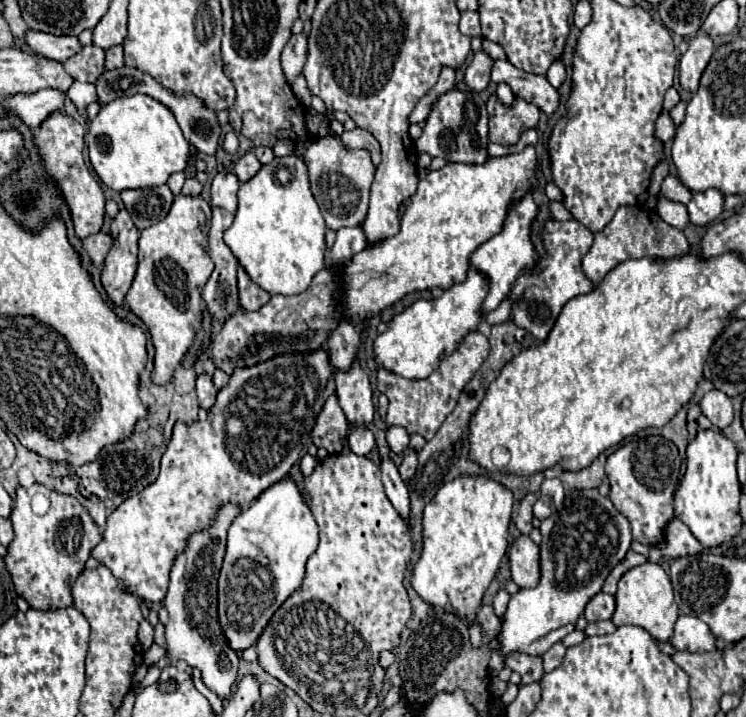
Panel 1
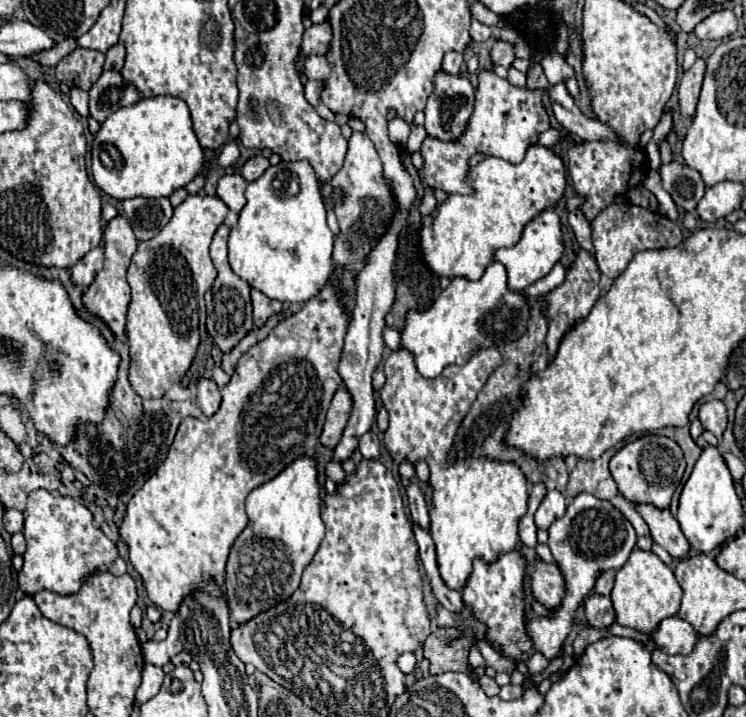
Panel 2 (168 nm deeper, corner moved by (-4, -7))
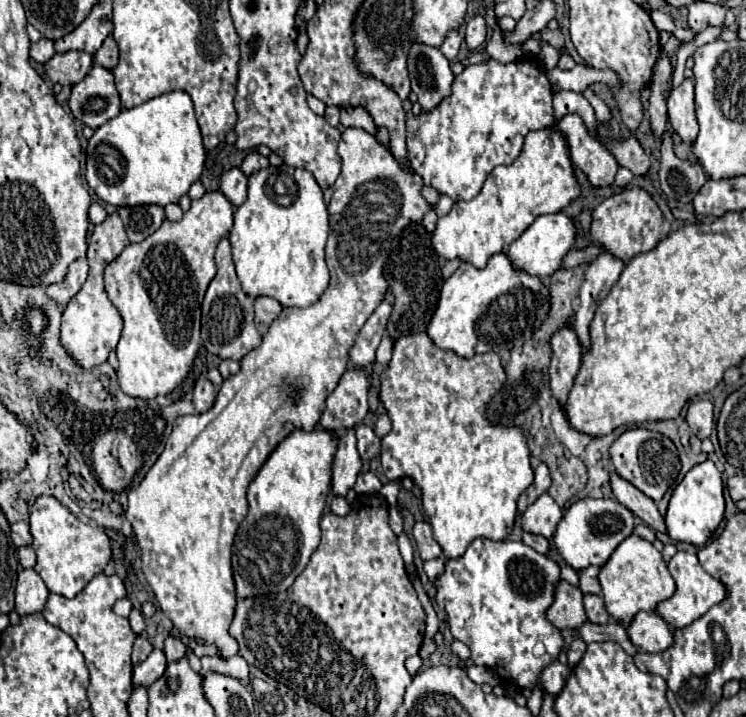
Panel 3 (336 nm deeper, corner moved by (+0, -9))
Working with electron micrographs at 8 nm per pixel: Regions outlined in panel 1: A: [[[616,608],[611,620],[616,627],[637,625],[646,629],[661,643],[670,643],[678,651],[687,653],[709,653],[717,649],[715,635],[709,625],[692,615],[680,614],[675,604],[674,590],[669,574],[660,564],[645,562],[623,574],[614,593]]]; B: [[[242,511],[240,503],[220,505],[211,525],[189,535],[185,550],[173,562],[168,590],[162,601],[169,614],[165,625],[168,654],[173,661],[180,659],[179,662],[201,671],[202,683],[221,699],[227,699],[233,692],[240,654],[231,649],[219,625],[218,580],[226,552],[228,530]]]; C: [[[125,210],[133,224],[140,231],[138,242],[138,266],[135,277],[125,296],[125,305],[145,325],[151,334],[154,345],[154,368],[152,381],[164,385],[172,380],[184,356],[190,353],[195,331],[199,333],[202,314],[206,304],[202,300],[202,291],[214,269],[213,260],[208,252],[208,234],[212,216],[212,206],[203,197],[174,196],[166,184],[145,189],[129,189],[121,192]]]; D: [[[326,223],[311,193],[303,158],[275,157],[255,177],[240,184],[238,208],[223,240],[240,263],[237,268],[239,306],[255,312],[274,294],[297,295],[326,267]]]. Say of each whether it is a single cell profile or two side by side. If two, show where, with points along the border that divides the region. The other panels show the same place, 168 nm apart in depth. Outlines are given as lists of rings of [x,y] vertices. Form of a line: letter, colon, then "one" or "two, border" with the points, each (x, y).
A: two, border (680, 614), (674, 622), (670, 642)
B: one
C: two, border (174, 196), (166, 215), (140, 232)
D: two, border (240, 266), (257, 284), (272, 295)

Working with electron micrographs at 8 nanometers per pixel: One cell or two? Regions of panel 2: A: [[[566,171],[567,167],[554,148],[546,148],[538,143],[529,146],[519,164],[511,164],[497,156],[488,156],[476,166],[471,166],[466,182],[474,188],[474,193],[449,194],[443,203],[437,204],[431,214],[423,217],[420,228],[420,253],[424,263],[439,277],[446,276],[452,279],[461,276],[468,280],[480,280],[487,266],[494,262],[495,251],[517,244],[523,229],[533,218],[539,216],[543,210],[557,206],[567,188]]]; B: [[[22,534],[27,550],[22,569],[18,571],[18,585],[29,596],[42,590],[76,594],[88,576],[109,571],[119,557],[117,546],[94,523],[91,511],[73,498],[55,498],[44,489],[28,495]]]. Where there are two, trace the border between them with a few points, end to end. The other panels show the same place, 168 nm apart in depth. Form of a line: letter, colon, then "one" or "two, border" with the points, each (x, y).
A: one
B: one

